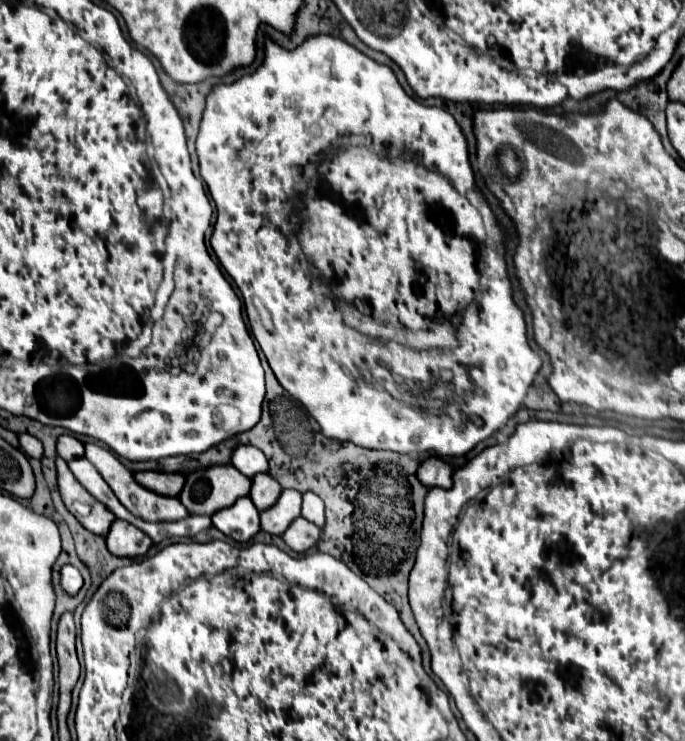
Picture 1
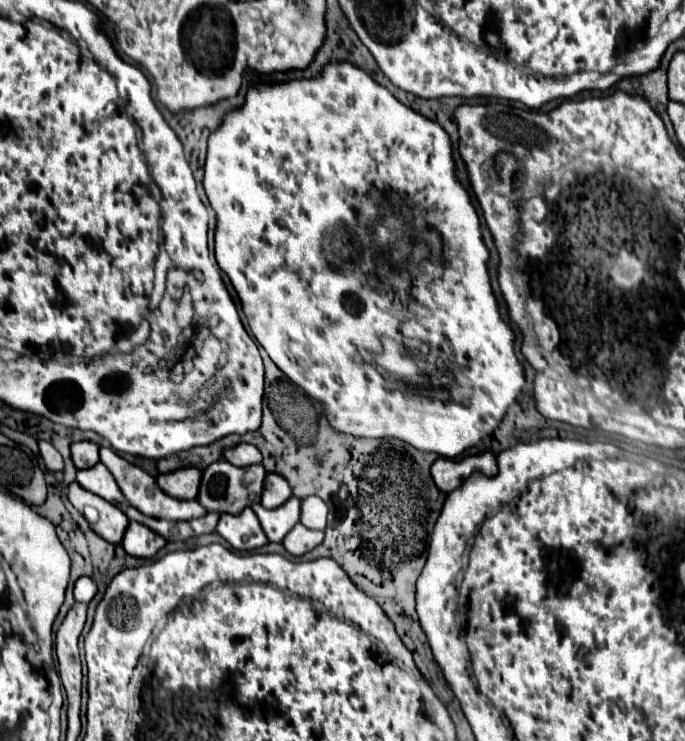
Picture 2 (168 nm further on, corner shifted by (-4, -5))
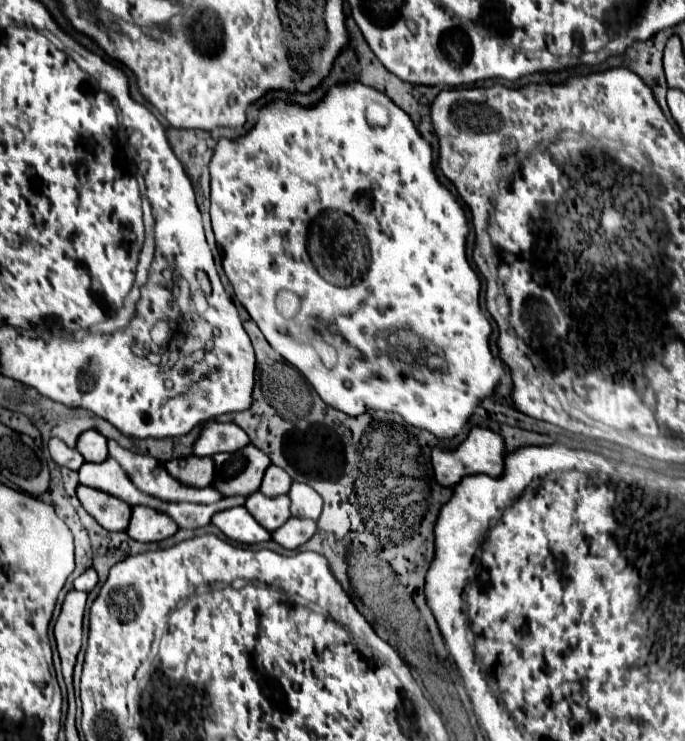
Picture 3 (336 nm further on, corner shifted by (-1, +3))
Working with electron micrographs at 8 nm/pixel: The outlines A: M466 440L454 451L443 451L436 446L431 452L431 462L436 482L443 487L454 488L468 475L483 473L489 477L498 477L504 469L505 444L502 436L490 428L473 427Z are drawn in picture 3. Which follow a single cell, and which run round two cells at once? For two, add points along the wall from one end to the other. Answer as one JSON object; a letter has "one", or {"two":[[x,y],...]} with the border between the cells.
{"A":"one"}

